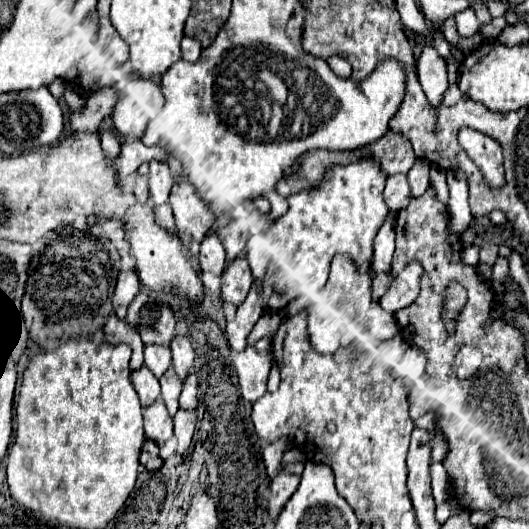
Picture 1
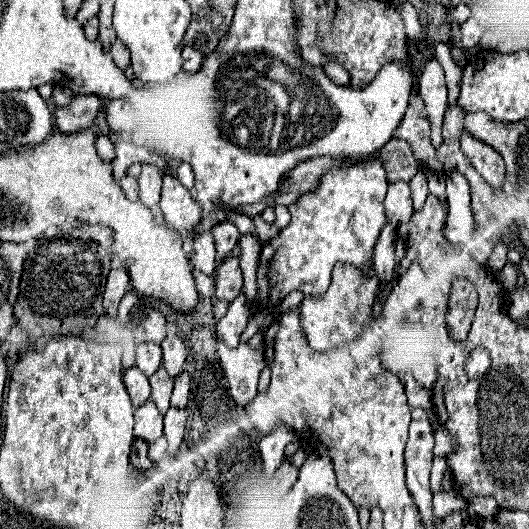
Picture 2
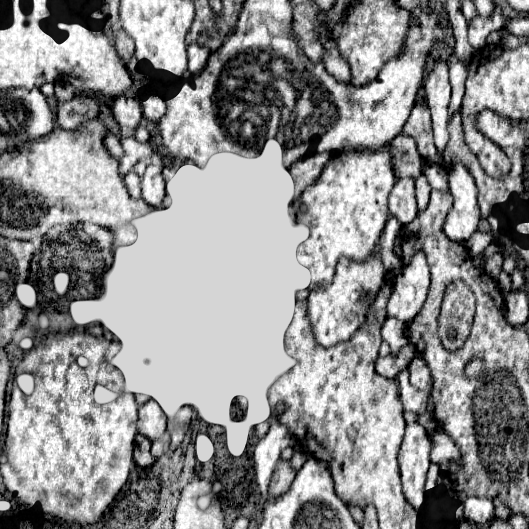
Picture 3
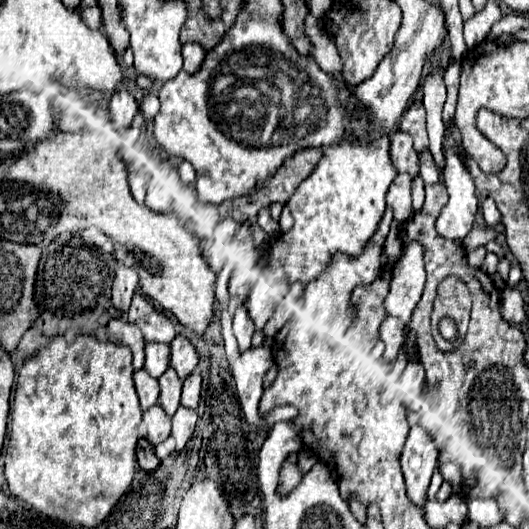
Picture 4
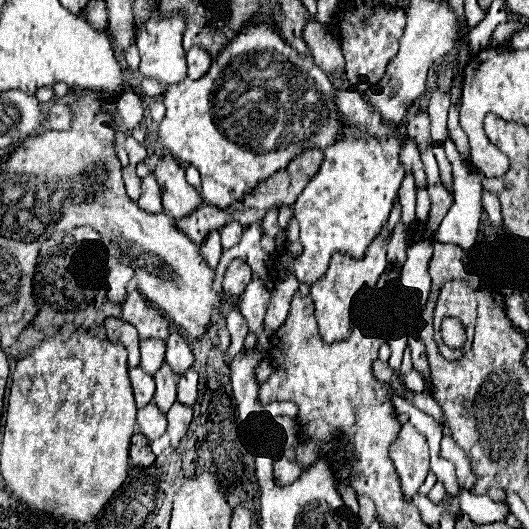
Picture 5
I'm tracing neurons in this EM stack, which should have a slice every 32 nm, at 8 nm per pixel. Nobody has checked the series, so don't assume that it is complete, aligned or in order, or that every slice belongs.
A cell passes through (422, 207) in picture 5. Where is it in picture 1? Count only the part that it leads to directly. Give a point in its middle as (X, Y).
(418, 177)

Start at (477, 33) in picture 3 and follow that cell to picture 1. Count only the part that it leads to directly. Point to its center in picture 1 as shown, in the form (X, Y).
(467, 23)

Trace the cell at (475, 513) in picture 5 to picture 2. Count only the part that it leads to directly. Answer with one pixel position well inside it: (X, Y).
(479, 508)

